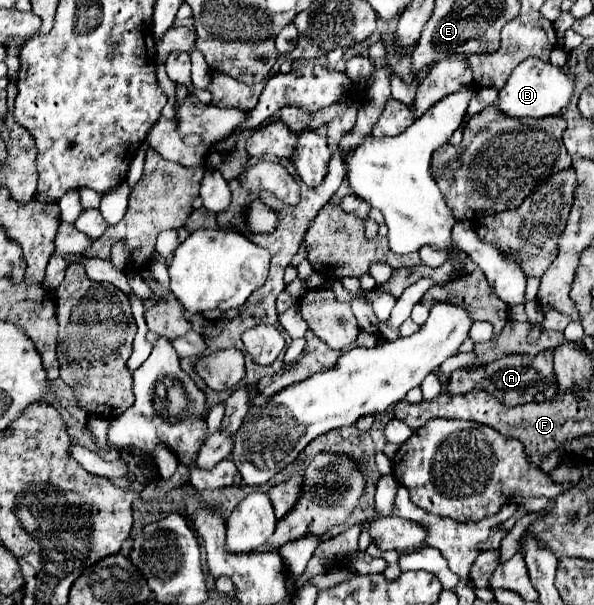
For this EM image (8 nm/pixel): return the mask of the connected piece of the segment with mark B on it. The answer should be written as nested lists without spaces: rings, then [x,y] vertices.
[[[526,58],[520,66],[514,68],[506,86],[498,92],[496,110],[508,118],[546,118],[558,116],[560,110],[570,102],[574,92],[574,80],[558,66],[550,62],[540,62],[538,58]]]

